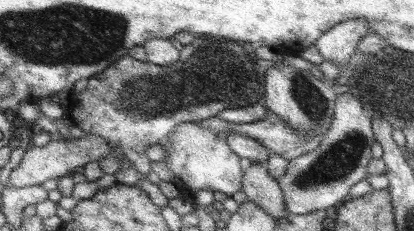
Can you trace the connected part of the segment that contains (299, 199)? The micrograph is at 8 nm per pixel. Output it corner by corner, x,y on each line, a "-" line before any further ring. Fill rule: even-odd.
339,95
335,99
331,125
321,137
321,143
313,151
293,159
285,169
285,175
277,179
283,191
285,213
305,215
317,209
335,211
335,207
347,201
347,189
357,181
363,181
363,177
367,175
365,167
371,161
369,147
373,143
375,137
371,119
365,115
363,105
351,95

